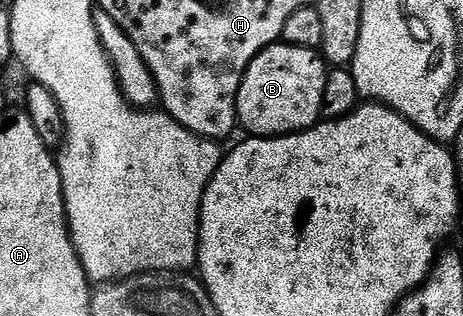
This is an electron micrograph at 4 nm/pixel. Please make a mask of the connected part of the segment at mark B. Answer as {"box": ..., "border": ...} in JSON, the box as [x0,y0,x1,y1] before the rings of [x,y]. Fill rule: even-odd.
{"box":[236,42,330,137],"border":[[[277,42],[271,44],[266,50],[262,50],[258,54],[258,58],[254,58],[254,62],[250,62],[250,66],[246,70],[246,74],[240,83],[240,89],[236,95],[236,118],[241,129],[245,128],[245,133],[251,134],[253,137],[258,136],[289,136],[292,132],[305,132],[307,128],[315,128],[322,116],[322,94],[325,93],[326,78],[330,71],[329,65],[326,63],[323,55],[315,48],[303,48],[302,46],[294,46]]]}

